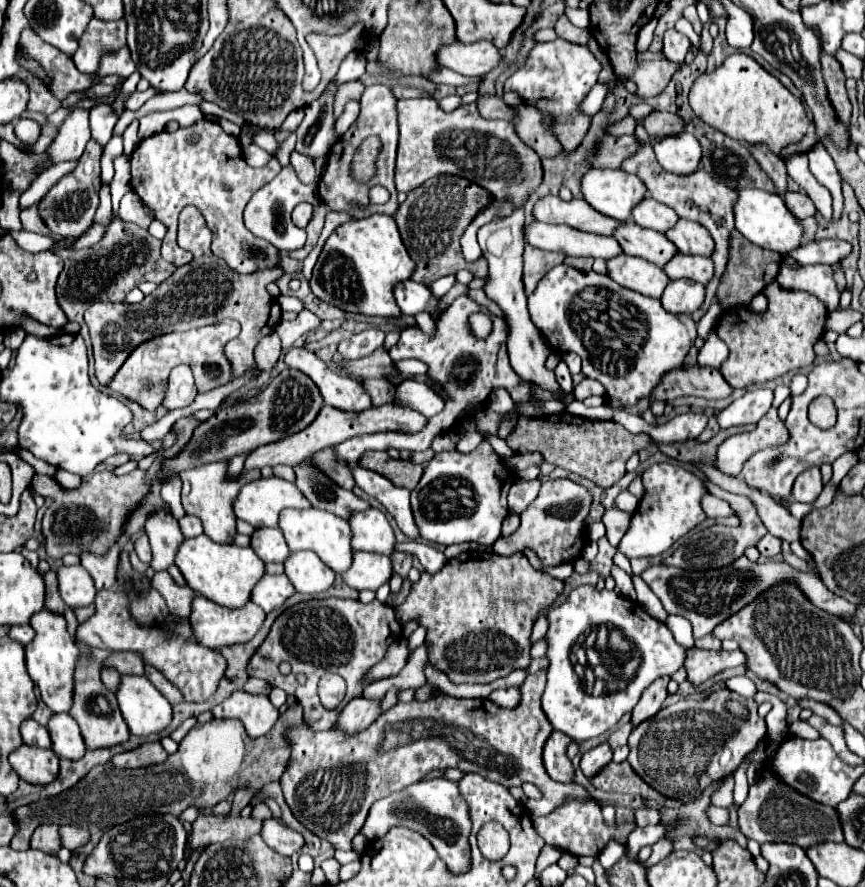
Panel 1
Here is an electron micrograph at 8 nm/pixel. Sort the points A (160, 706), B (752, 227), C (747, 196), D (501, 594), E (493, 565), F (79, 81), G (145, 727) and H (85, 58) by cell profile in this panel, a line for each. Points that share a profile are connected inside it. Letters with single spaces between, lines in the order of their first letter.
A G
B C
D E
F
H

